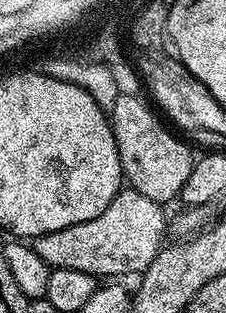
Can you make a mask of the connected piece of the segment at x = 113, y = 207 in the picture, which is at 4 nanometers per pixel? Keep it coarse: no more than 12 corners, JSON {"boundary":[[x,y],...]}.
{"boundary":[[122,190],[103,214],[38,236],[50,269],[141,274],[166,243],[165,211]]}

